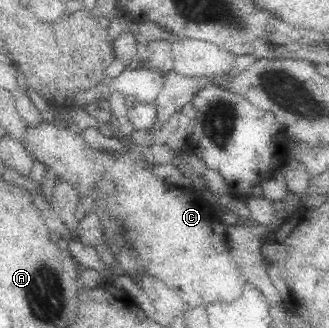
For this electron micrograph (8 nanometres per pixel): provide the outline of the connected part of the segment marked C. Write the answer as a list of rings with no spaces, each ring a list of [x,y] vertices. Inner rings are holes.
[[[42,123],[39,128],[26,127],[26,146],[34,159],[50,166],[59,179],[69,183],[81,201],[88,203],[102,226],[104,247],[112,255],[118,272],[137,281],[139,274],[160,279],[188,307],[206,307],[212,303],[232,303],[244,293],[244,277],[229,252],[226,225],[219,217],[214,201],[188,187],[169,185],[154,174],[153,165],[144,158],[141,149],[127,142],[124,150],[95,150],[88,146],[80,132],[73,127],[58,128]],[[105,177],[112,185],[111,192],[96,188],[96,181]]]

